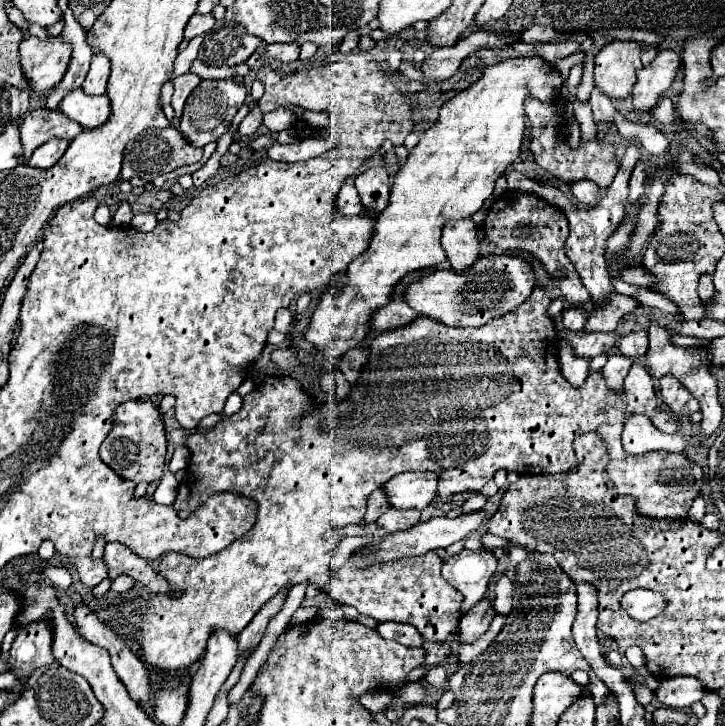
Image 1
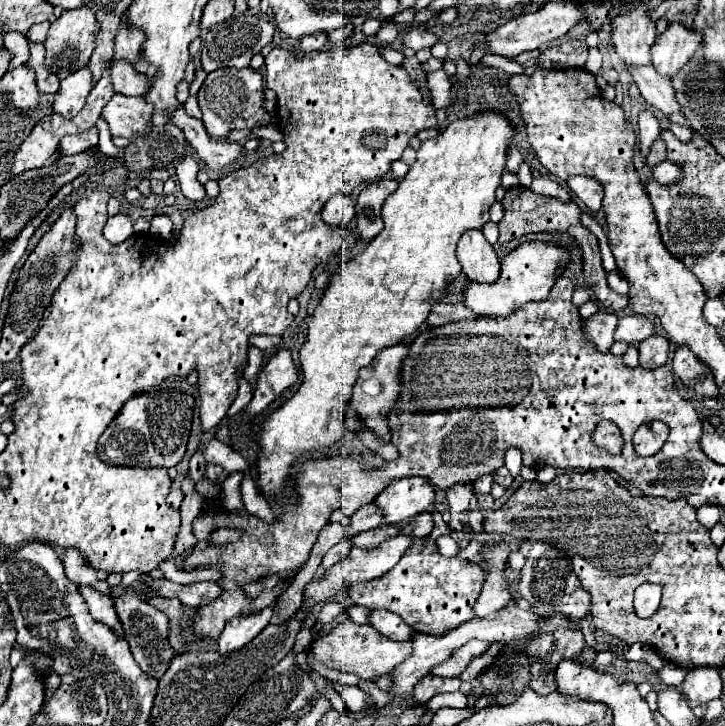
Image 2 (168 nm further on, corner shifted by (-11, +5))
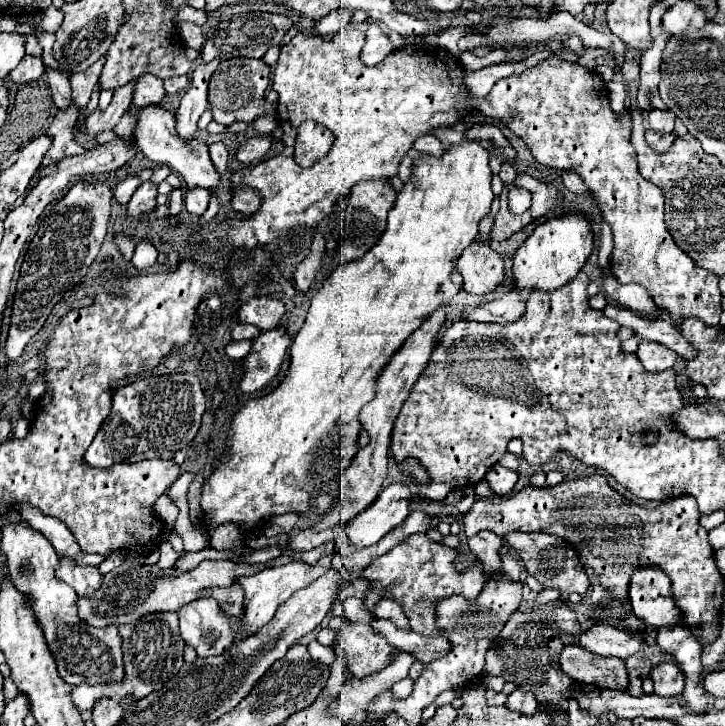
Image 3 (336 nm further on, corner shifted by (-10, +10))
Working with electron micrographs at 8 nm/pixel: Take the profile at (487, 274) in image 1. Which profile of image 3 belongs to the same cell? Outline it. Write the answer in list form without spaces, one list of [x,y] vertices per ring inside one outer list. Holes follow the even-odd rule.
[[[566,213],[538,225],[514,255],[514,289],[554,291],[572,281],[594,249],[594,233],[582,213]]]

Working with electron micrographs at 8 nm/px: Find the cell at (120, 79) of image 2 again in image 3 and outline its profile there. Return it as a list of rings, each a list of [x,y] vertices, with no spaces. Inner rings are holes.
[[[150,73],[138,77],[138,89],[134,89],[134,105],[138,109],[148,105],[160,105],[164,97],[166,97],[166,91],[160,77],[154,77]]]

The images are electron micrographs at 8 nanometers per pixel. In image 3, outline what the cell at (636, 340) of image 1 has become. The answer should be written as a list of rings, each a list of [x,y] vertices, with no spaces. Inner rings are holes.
[[[640,341],[640,347],[636,351],[636,357],[642,361],[642,365],[648,371],[666,371],[672,369],[678,355],[664,345],[656,345],[654,341]]]

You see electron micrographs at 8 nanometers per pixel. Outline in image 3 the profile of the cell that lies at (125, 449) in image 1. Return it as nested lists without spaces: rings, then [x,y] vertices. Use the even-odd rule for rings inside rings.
[[[170,373],[138,379],[112,397],[112,409],[96,439],[84,453],[84,463],[110,467],[114,463],[138,463],[144,459],[172,459],[190,443],[206,411],[206,397],[196,373]]]

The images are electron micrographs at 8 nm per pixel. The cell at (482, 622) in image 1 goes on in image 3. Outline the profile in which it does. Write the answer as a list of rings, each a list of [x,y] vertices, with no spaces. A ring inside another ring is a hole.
[[[480,531],[474,537],[468,537],[468,549],[482,561],[486,573],[500,573],[502,559],[498,557],[498,549],[502,547],[502,539],[490,531]]]

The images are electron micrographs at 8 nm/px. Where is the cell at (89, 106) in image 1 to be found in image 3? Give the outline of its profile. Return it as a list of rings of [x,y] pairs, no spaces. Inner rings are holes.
[[[150,105],[146,109],[136,109],[138,115],[138,123],[134,129],[134,137],[138,143],[138,149],[150,159],[150,161],[158,165],[166,165],[174,171],[178,171],[188,189],[200,187],[200,189],[208,189],[208,191],[216,191],[220,185],[220,173],[214,169],[212,161],[210,161],[210,153],[208,153],[208,145],[200,139],[190,139],[184,141],[178,131],[176,131],[176,119],[172,113],[164,111],[160,105]]]

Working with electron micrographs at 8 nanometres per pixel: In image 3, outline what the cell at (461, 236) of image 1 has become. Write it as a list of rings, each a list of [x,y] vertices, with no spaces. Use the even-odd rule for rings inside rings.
[[[472,243],[466,247],[456,269],[464,279],[464,291],[472,295],[490,293],[506,279],[504,261],[490,245]]]

